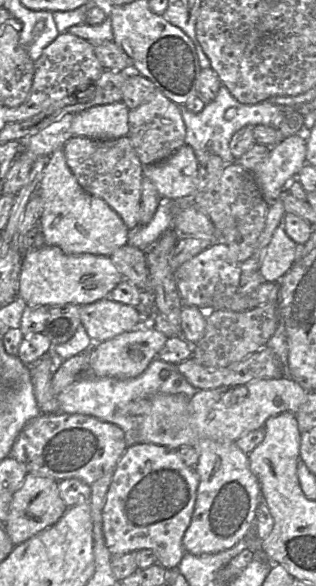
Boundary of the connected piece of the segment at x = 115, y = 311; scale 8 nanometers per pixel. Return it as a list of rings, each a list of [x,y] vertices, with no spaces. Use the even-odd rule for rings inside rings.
[[[110,297],[80,307],[81,324],[94,343],[105,342],[142,325],[141,309]]]

